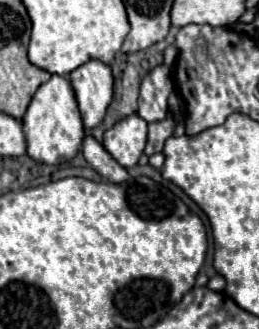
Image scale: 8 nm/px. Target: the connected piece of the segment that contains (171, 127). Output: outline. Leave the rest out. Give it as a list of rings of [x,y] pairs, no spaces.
[[[169,109],[167,117],[163,121],[155,121],[149,123],[149,137],[147,137],[147,147],[145,147],[145,155],[155,155],[163,151],[165,141],[173,135],[175,131],[175,119],[173,119],[173,111]]]

